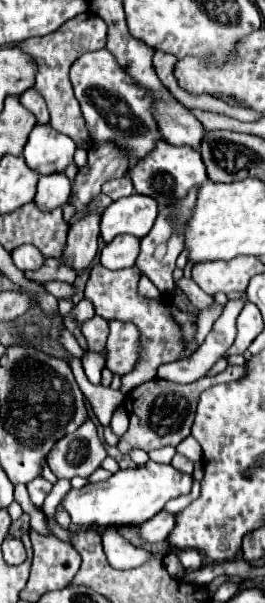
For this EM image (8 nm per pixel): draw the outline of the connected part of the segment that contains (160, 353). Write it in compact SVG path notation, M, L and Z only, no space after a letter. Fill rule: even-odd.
M96 263L90 269L90 277L86 283L86 297L94 303L96 313L100 317L104 317L106 321L118 319L124 323L134 323L138 327L138 333L140 333L140 353L138 353L140 359L130 373L122 375L122 385L120 385L122 395L130 393L130 389L154 379L156 369L162 363L186 359L198 349L198 343L194 339L196 317L192 313L180 311L168 297L166 297L166 303L164 303L164 297L158 297L158 299L142 297L138 293L138 281L140 281L140 273L134 267L112 271L112 269L106 269L104 265ZM166 305L168 305L172 321L166 321Z

